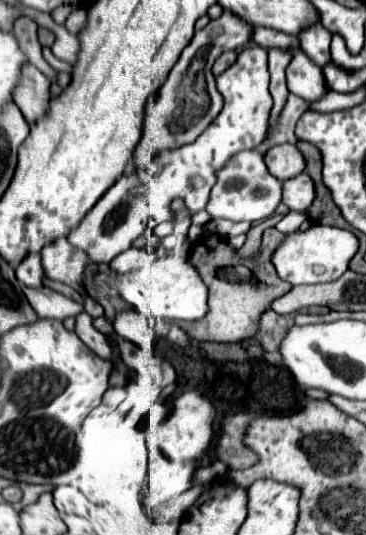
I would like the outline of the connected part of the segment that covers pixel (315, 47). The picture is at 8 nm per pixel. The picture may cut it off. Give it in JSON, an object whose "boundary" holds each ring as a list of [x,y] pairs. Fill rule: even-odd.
{"boundary":[[[318,23],[318,27],[310,27],[310,31],[302,31],[302,35],[298,35],[298,37],[302,39],[302,51],[306,55],[310,55],[310,59],[318,67],[324,67],[332,61],[332,57],[330,57],[332,35],[320,23]]]}

